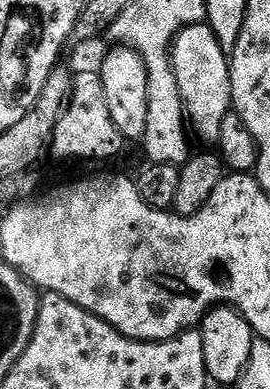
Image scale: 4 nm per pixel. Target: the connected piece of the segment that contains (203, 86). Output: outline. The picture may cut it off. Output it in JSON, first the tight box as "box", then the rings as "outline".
{"box":[171,27,232,145],"outline":[[[187,27],[171,44],[171,64],[177,73],[177,85],[181,89],[186,118],[195,131],[211,145],[221,137],[221,121],[232,110],[231,68],[228,52],[221,49],[210,27]]]}

